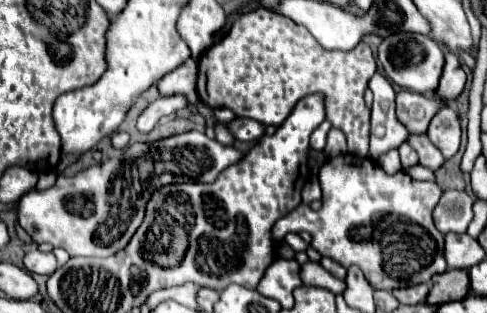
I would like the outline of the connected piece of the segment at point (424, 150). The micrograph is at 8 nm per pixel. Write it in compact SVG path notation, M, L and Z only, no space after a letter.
M410 135L410 141L408 141L414 149L416 149L416 153L420 155L420 165L424 165L424 167L428 167L428 169L432 169L432 171L436 171L436 169L440 169L442 165L444 165L444 157L442 157L442 153L430 143L430 139L428 139L428 135L422 135L422 137L412 137Z

